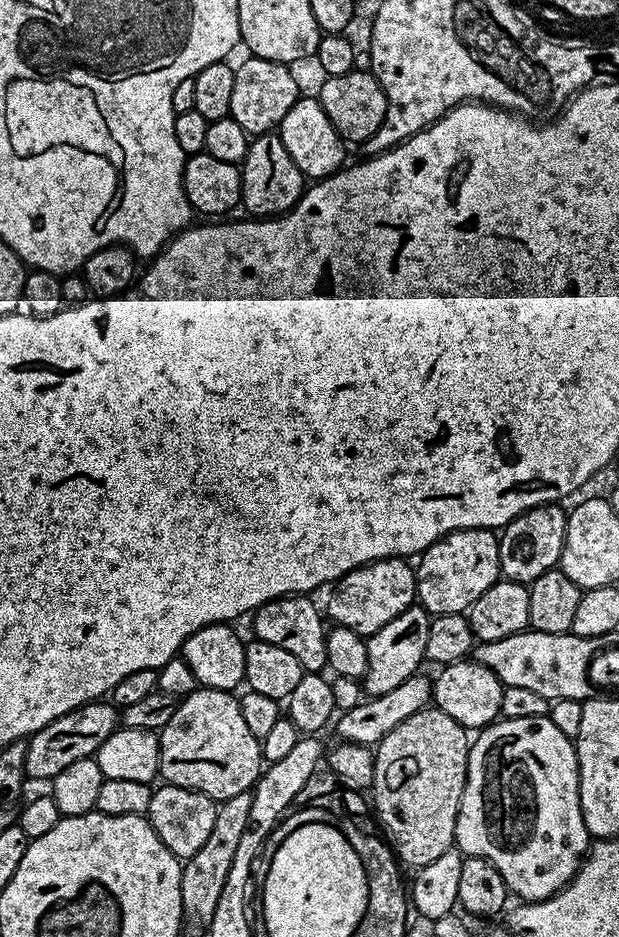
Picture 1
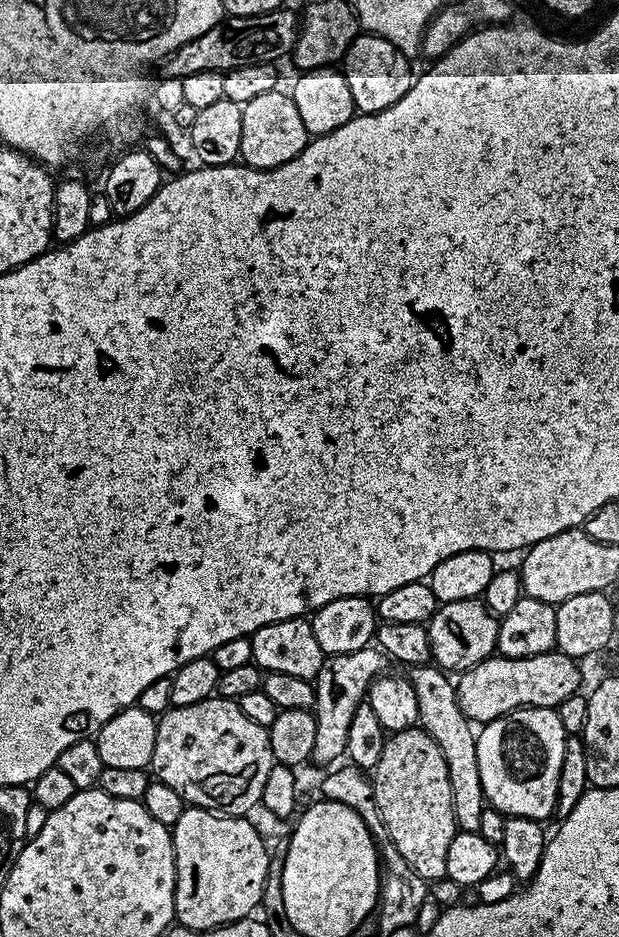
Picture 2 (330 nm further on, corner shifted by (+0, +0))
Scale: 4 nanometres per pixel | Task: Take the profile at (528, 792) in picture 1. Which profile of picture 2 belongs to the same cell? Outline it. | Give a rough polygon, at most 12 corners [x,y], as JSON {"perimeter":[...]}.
{"perimeter":[[516,708],[476,737],[485,801],[556,811],[566,733],[554,708]]}

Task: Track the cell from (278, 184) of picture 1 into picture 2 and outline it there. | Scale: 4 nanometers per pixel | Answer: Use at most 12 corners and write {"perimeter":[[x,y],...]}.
{"perimeter":[[287,91],[242,106],[239,159],[281,168],[310,137]]}

